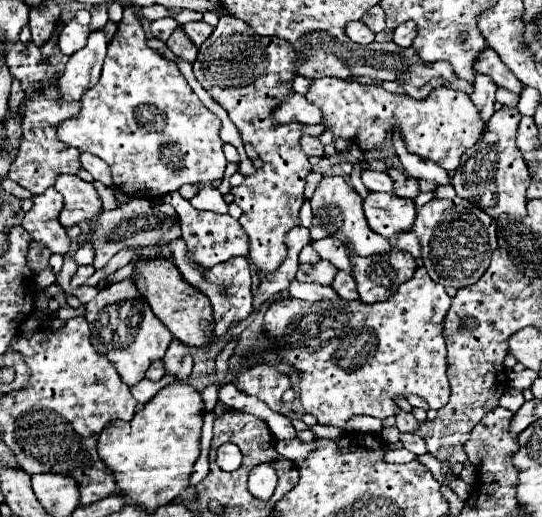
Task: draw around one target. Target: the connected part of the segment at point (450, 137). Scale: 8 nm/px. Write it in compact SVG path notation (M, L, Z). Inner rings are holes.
M318 78L310 86L306 98L320 106L324 114L322 122L334 136L352 140L364 150L382 150L388 134L398 128L410 152L440 164L448 172L454 172L460 166L462 154L472 148L488 128L470 96L450 88L436 88L428 100L412 100L410 96L386 92L382 86L364 86L356 80Z

